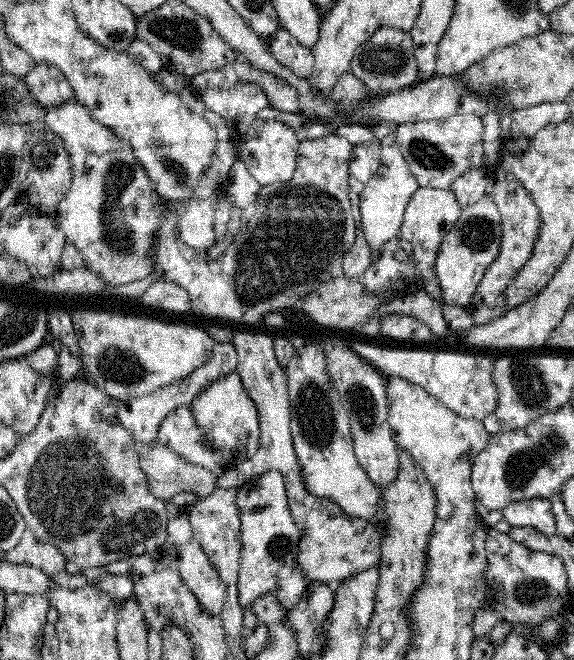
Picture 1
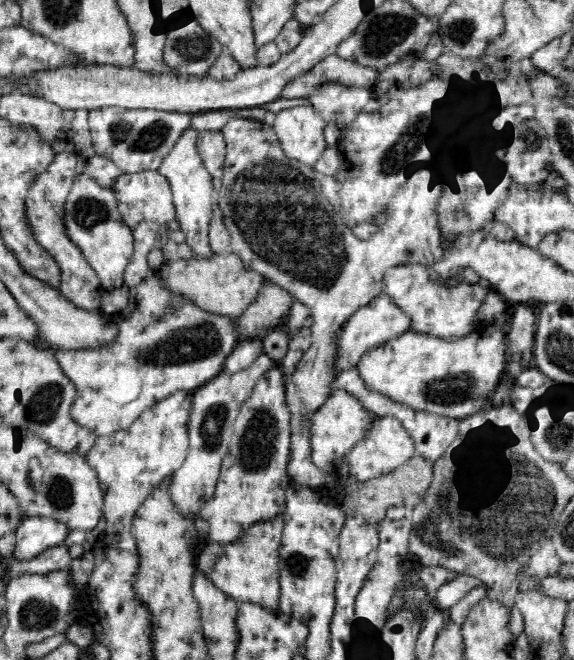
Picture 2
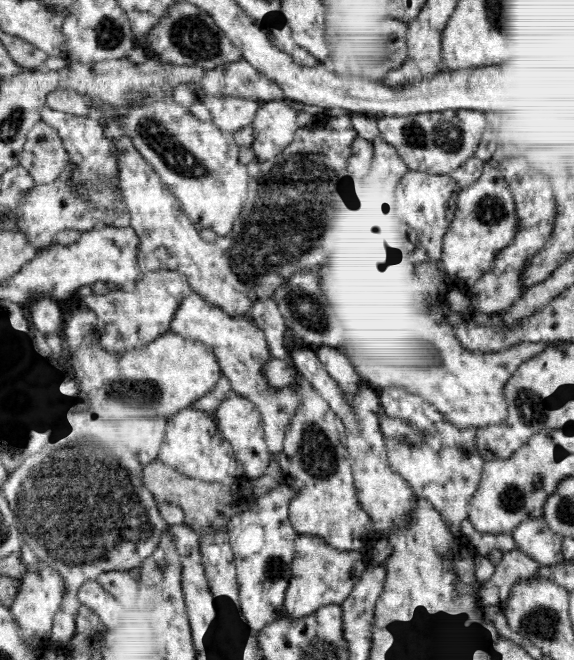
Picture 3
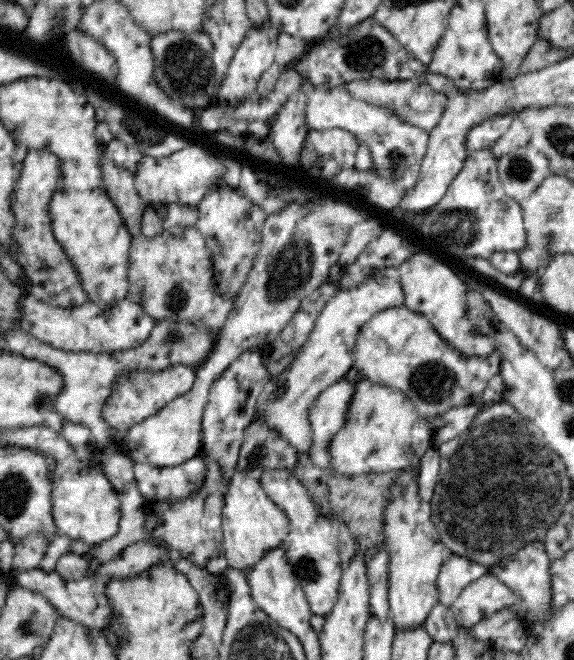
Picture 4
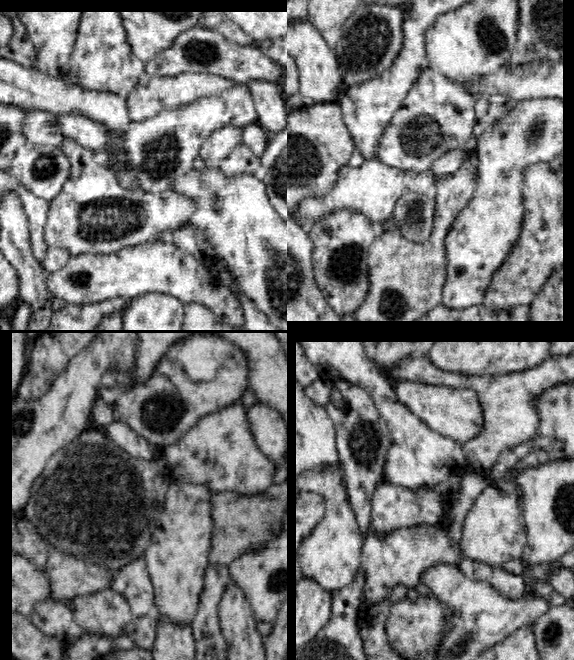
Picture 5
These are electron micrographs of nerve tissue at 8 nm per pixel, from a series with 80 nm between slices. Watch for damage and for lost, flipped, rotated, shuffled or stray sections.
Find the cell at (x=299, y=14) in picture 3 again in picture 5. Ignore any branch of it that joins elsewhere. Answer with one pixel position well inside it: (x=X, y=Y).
(x=319, y=78)

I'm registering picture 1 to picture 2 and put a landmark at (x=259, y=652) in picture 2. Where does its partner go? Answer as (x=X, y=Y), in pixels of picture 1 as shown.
(x=315, y=640)

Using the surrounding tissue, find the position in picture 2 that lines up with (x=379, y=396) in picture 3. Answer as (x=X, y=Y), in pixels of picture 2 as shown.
(x=194, y=396)

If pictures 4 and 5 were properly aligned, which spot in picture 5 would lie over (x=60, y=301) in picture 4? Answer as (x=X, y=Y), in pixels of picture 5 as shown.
(x=505, y=299)

